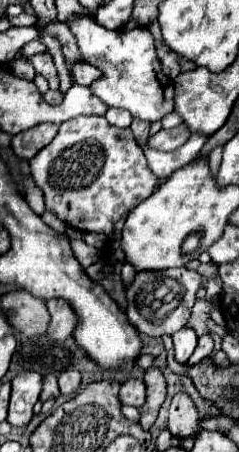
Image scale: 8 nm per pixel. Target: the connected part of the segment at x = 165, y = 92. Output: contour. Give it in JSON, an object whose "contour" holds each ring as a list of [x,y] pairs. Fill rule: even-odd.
{"contour":[[[91,17],[69,21],[69,29],[77,37],[83,61],[103,71],[103,77],[91,85],[91,91],[109,107],[125,109],[133,119],[145,123],[161,121],[173,111],[173,81],[161,71],[153,37],[145,27],[131,31],[109,31]]]}

